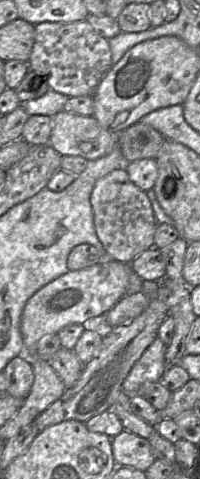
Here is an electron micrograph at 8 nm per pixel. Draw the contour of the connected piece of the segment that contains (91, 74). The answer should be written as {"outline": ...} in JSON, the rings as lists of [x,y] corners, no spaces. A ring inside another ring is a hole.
{"outline":[[[86,20],[41,22],[35,25],[28,66],[47,79],[50,90],[67,97],[92,95],[112,66],[112,52],[109,40],[98,34]]]}

